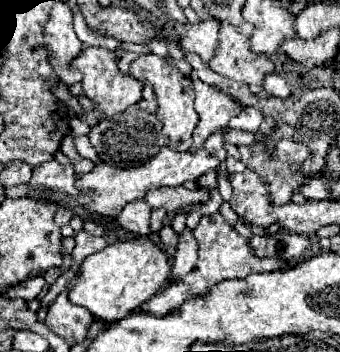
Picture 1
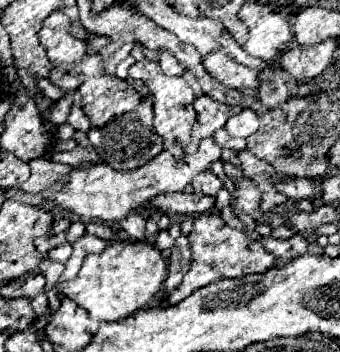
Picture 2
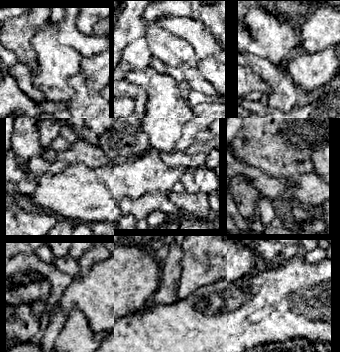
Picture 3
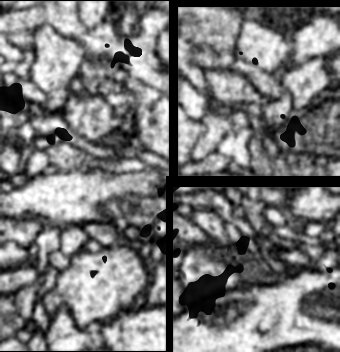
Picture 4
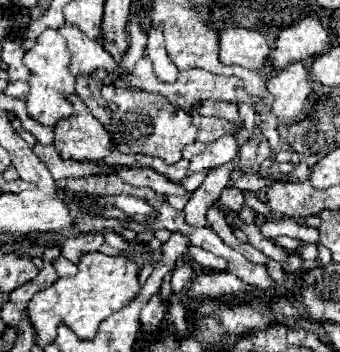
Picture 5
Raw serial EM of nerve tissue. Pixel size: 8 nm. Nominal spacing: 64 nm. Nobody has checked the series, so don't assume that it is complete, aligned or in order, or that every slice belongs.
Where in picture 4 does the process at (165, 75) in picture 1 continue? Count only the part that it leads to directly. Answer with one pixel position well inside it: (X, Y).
(162, 130)

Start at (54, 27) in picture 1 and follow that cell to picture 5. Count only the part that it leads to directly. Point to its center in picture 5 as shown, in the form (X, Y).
(51, 84)

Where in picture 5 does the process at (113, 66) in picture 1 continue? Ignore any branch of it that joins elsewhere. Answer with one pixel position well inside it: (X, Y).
(81, 137)

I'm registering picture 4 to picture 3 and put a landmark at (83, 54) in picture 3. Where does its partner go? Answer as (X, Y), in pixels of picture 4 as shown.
(86, 48)

